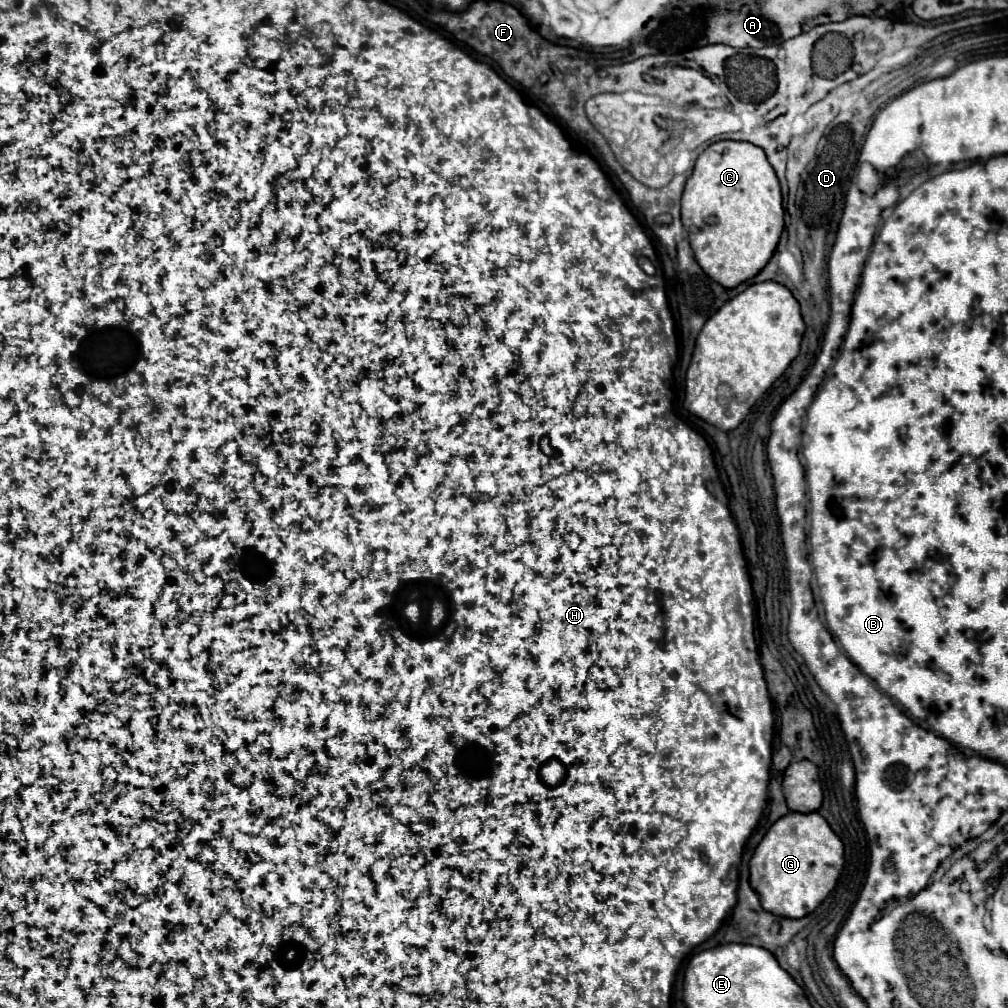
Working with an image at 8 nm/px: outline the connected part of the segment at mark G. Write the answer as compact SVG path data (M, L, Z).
M788 813L770 827L770 831L756 847L750 859L750 885L760 895L760 903L768 913L776 913L778 917L800 919L812 913L828 897L840 877L842 865L844 845L820 813Z

